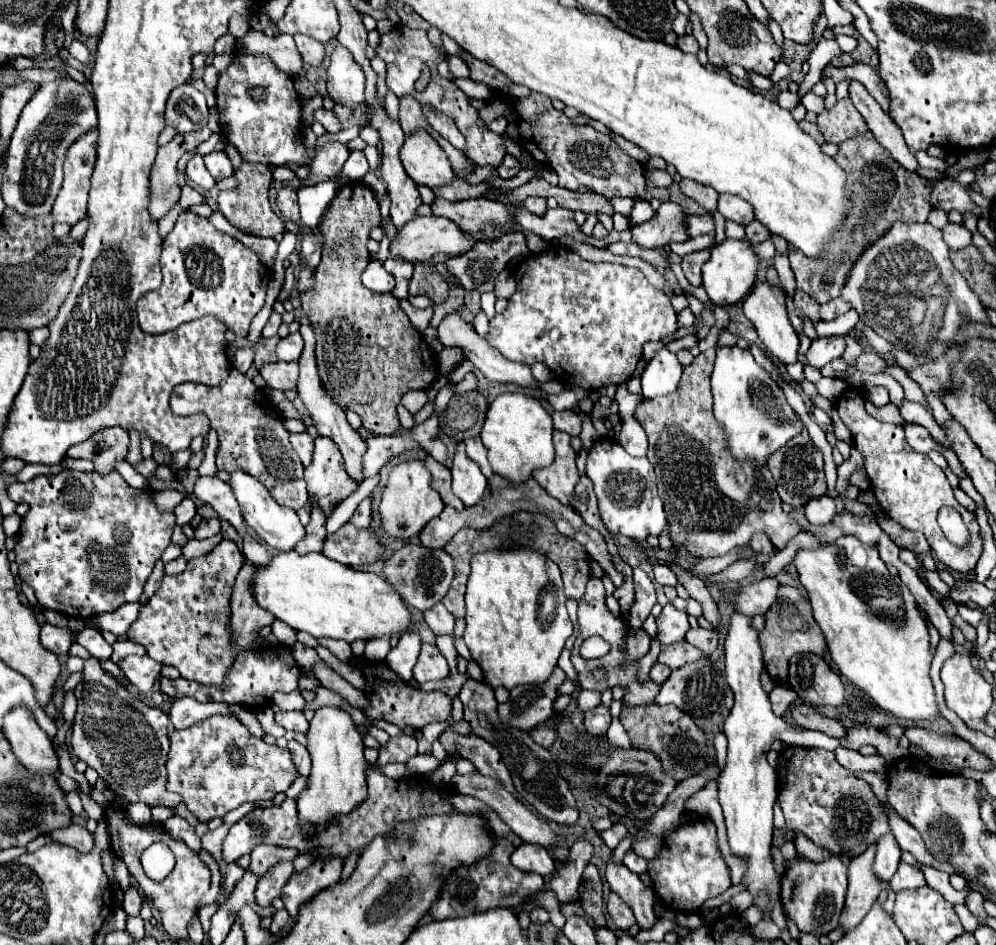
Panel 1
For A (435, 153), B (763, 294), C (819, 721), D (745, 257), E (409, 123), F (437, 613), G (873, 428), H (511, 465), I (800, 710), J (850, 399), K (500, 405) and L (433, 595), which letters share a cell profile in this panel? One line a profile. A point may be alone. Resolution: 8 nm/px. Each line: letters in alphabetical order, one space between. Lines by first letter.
A
B
C I
D
E
F
G J
H K
L

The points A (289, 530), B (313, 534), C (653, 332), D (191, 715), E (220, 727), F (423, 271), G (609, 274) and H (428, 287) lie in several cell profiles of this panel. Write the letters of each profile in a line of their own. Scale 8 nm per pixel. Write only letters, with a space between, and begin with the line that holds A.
A
B
C G
D
E
F H

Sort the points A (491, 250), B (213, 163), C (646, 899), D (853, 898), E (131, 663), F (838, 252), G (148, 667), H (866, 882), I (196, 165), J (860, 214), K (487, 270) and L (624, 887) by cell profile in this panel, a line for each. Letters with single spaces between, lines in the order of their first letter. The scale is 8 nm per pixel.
A K
B
C L
D H
E G
F J
I

